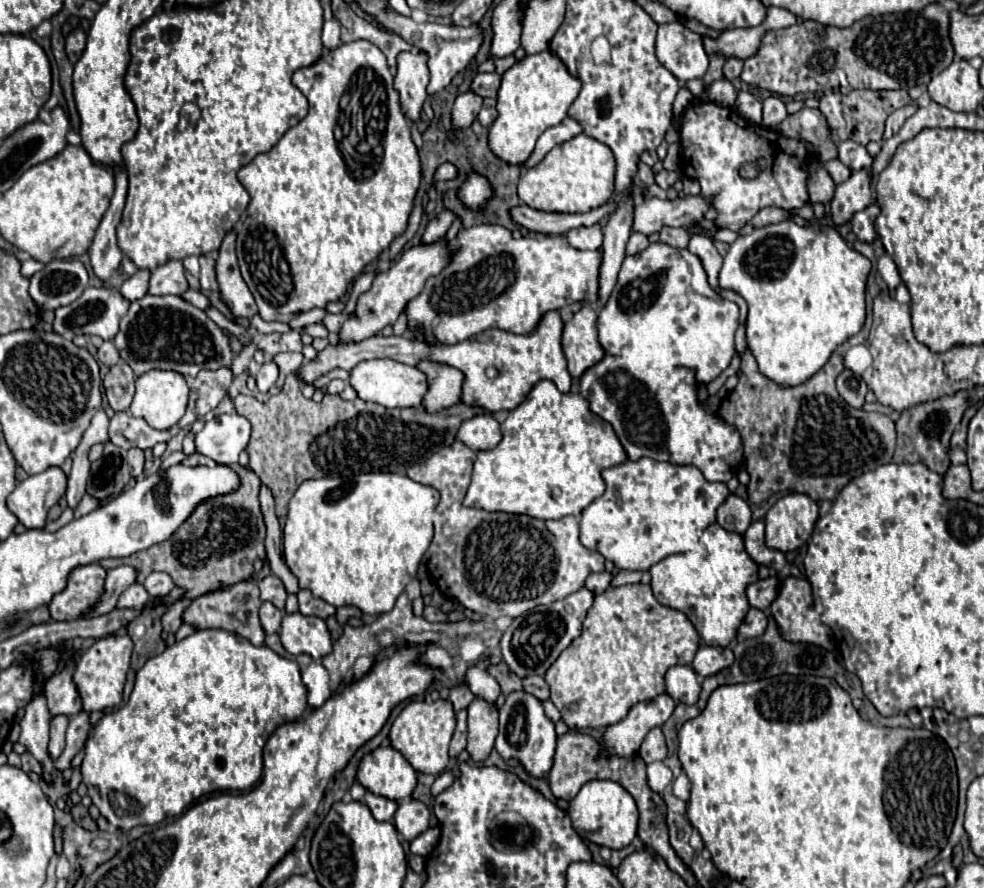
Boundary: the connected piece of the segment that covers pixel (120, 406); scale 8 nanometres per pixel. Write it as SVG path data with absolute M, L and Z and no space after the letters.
M119 361L105 375L103 387L105 387L105 395L113 411L127 411L133 401L133 393L135 393L133 369L125 361Z

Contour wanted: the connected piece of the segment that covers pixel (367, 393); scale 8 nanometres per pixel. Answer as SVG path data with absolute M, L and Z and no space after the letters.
M371 359L357 363L349 373L349 383L363 401L379 403L383 407L417 407L427 391L425 375L411 365L393 359Z

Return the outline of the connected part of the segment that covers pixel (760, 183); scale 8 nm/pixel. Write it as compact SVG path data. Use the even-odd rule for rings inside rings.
M697 99L691 101L685 109L685 113L683 113L679 137L681 137L681 169L687 177L693 177L701 183L701 193L703 195L713 197L711 205L719 213L717 219L715 219L715 223L719 227L739 231L763 207L797 209L797 207L803 207L809 201L807 185L805 185L807 183L805 161L811 153L811 147L803 141L785 139L785 137L781 137L779 133L775 133L771 129L751 125L731 107L719 107L713 101L697 101ZM747 161L755 161L755 163L761 165L761 173L751 181L745 181L743 177L739 177L739 165L743 165Z

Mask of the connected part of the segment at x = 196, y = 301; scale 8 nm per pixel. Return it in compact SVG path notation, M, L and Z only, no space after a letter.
M187 289L187 291L181 293L179 297L185 299L185 301L189 301L191 305L195 305L195 307L199 307L199 309L207 309L207 307L209 307L209 299L207 299L203 293L199 293L199 291Z

